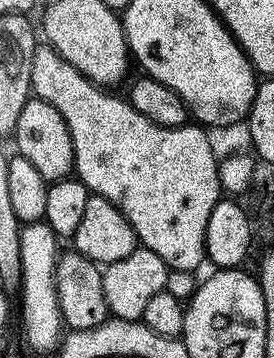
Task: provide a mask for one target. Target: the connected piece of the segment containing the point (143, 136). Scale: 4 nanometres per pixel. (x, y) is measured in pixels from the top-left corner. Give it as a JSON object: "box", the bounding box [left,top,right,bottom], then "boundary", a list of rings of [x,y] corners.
{"box":[31,44,224,271],"boundary":[[[48,44],[39,45],[33,57],[31,91],[33,97],[43,98],[45,102],[52,104],[56,108],[56,112],[60,112],[60,116],[64,116],[64,124],[68,124],[70,135],[72,136],[74,174],[78,181],[83,182],[84,185],[90,189],[91,194],[99,194],[101,198],[112,203],[128,220],[128,224],[132,224],[132,228],[136,232],[139,243],[141,243],[145,249],[156,252],[156,256],[160,256],[160,260],[164,260],[170,270],[197,271],[199,269],[198,265],[204,262],[206,258],[206,229],[208,228],[208,216],[212,216],[212,208],[216,208],[216,204],[224,194],[222,185],[218,179],[219,159],[217,157],[214,158],[214,146],[210,143],[209,136],[206,135],[209,133],[198,124],[187,124],[184,126],[161,126],[160,124],[152,124],[152,120],[140,116],[140,112],[136,112],[136,108],[132,108],[125,97],[117,98],[117,96],[114,95],[117,93],[97,86],[93,80],[84,77],[72,64],[68,64],[68,60],[61,58]]]}

